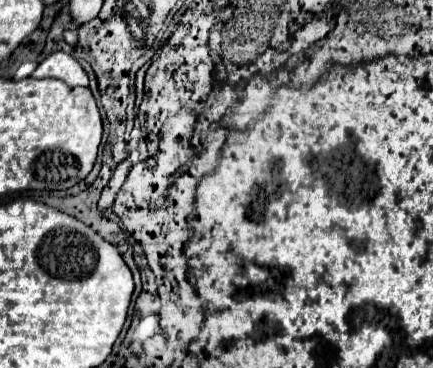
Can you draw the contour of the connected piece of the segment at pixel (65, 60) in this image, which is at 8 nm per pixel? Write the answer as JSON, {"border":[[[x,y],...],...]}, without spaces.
{"border":[[[55,51],[49,57],[45,57],[39,67],[33,71],[35,79],[59,79],[65,81],[69,87],[87,87],[89,79],[87,73],[83,71],[83,67],[79,65],[79,61],[63,51]]]}

